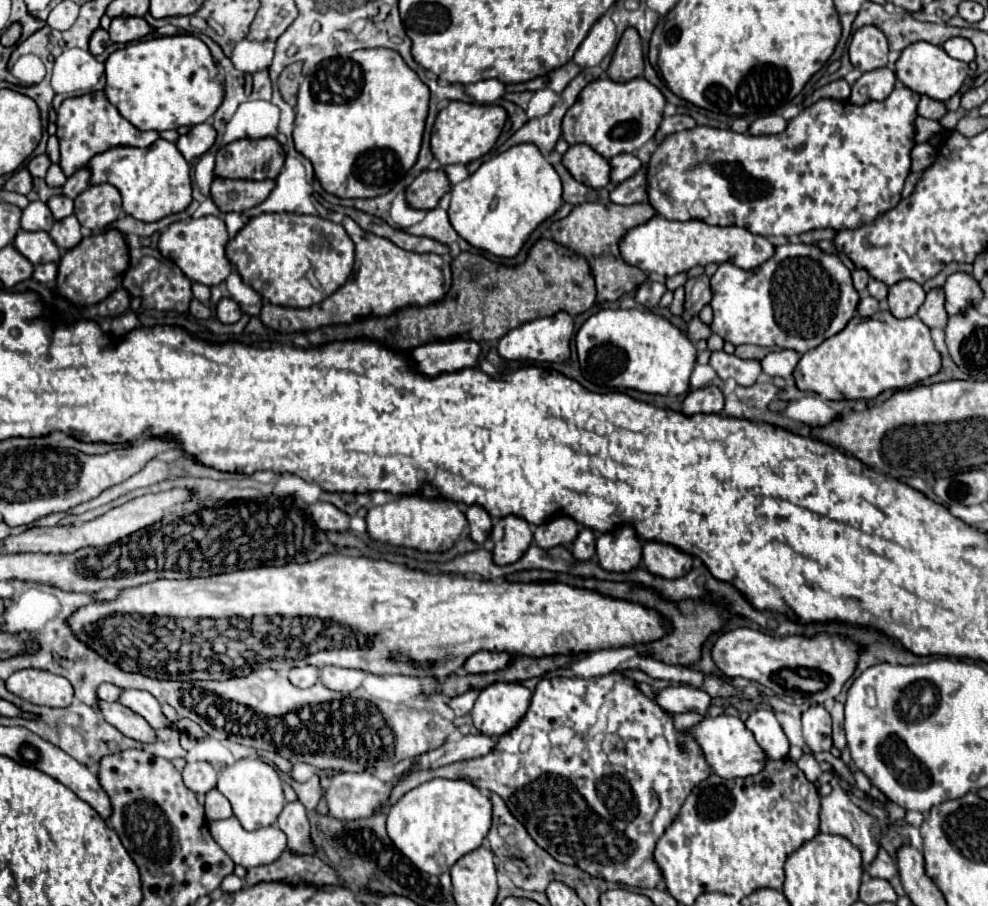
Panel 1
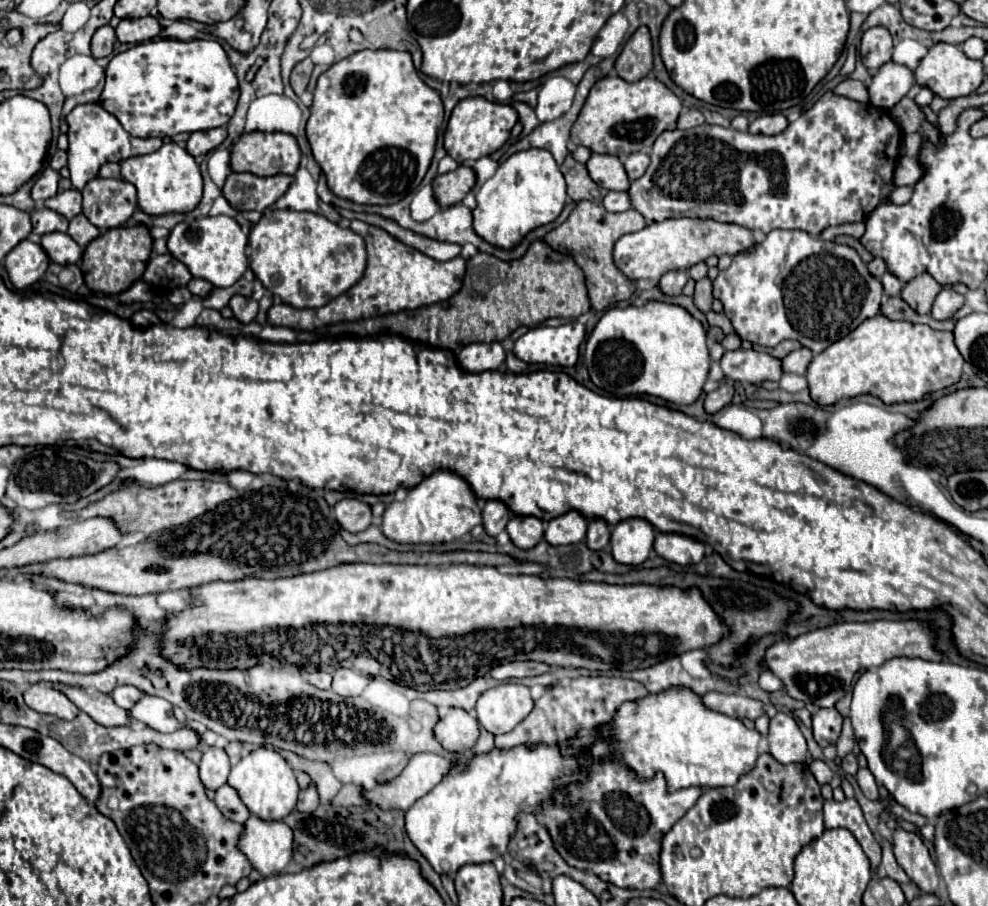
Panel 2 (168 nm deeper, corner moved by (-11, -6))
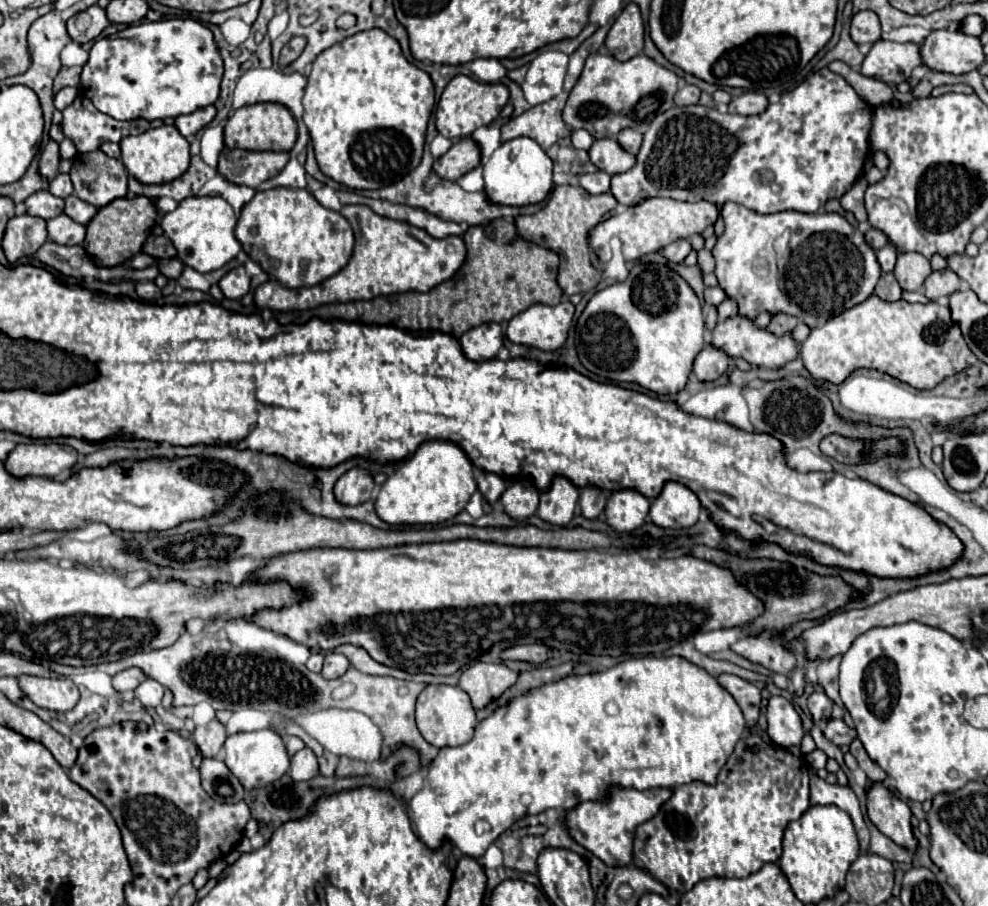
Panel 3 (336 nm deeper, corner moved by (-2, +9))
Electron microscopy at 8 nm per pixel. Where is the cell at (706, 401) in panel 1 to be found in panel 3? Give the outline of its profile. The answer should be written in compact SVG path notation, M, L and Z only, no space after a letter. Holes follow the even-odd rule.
M705 345L693 361L693 373L699 381L715 381L727 371L727 367L729 357L725 357L725 353L721 353L721 349L713 345Z

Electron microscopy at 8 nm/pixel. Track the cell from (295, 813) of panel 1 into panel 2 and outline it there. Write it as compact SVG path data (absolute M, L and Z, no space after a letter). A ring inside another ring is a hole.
M314 786L300 792L296 808L298 808L298 812L314 812L314 808L318 808L318 792Z

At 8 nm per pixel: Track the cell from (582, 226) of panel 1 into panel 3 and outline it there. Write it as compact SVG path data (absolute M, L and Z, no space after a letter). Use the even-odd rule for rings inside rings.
M563 185L563 187L553 189L543 209L539 209L533 215L519 215L515 219L517 235L521 239L541 245L545 249L551 249L559 255L561 263L557 269L557 285L561 287L563 295L571 297L573 293L587 293L595 289L597 283L601 281L601 271L597 271L591 265L591 251L589 251L587 235L603 219L603 215L615 207L617 207L617 201L611 193L591 195L579 185Z

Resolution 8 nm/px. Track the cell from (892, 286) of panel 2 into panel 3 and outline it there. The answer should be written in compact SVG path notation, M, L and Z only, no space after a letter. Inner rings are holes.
M889 241L885 247L881 247L877 251L877 259L879 259L879 265L883 271L893 271L895 259L897 259L897 247Z

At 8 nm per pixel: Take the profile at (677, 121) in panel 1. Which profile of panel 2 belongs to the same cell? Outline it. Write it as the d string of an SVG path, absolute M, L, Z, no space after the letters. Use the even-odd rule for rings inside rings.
M688 110L678 118L678 128L694 128L698 124L704 124L704 116L698 110Z

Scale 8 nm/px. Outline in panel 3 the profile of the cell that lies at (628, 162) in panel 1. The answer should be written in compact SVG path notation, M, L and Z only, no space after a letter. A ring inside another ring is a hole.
M623 129L619 135L617 135L617 141L621 143L621 147L629 153L637 153L639 147L641 147L641 141L643 141L643 135L635 129Z

